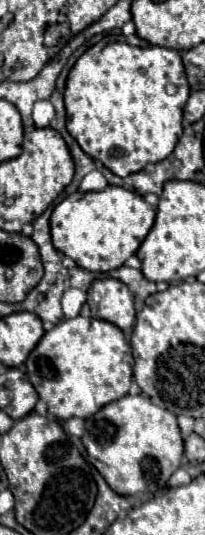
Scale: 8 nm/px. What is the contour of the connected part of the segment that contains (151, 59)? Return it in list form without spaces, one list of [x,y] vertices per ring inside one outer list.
[[[135,35],[131,37],[107,37],[87,49],[67,77],[65,109],[67,131],[77,139],[81,149],[99,159],[109,171],[119,177],[141,171],[147,163],[159,163],[169,157],[183,133],[183,107],[189,97],[189,85],[183,69],[181,55],[175,49],[157,45],[145,45]]]

